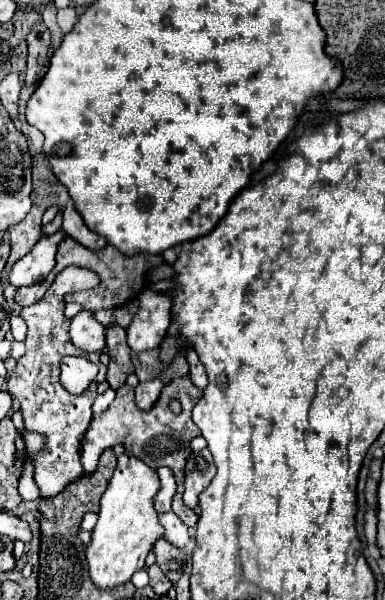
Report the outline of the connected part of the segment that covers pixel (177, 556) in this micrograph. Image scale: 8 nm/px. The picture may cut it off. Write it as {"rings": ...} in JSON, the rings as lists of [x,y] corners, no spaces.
{"rings":[[[159,539],[155,543],[155,555],[157,555],[157,565],[161,567],[165,577],[171,583],[177,583],[179,577],[185,573],[185,567],[187,567],[185,551],[169,545],[169,541],[165,541],[165,539]]]}

